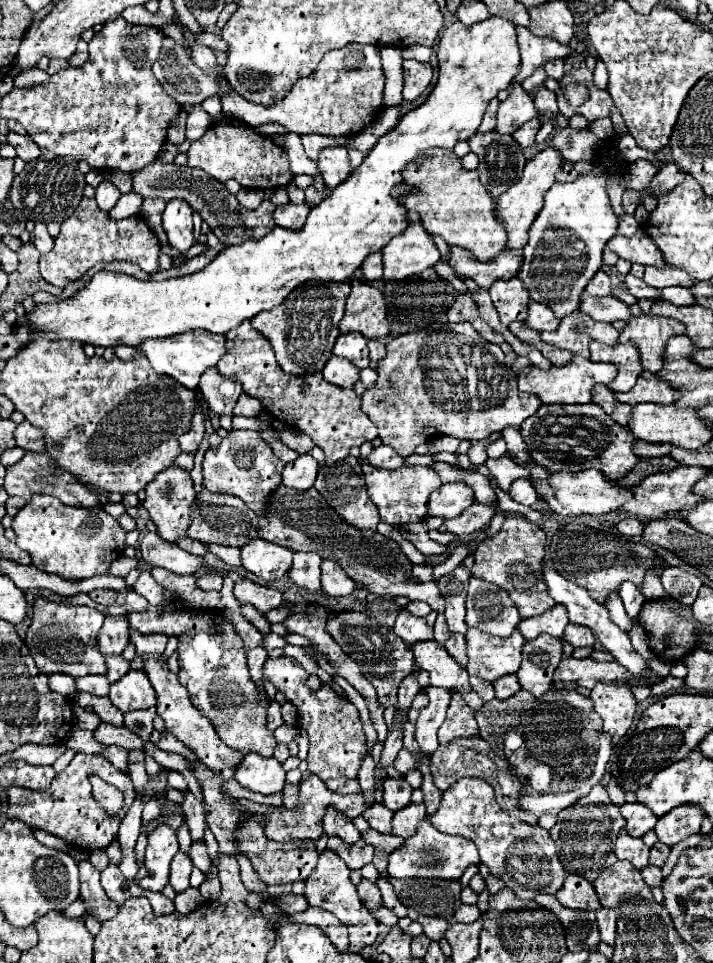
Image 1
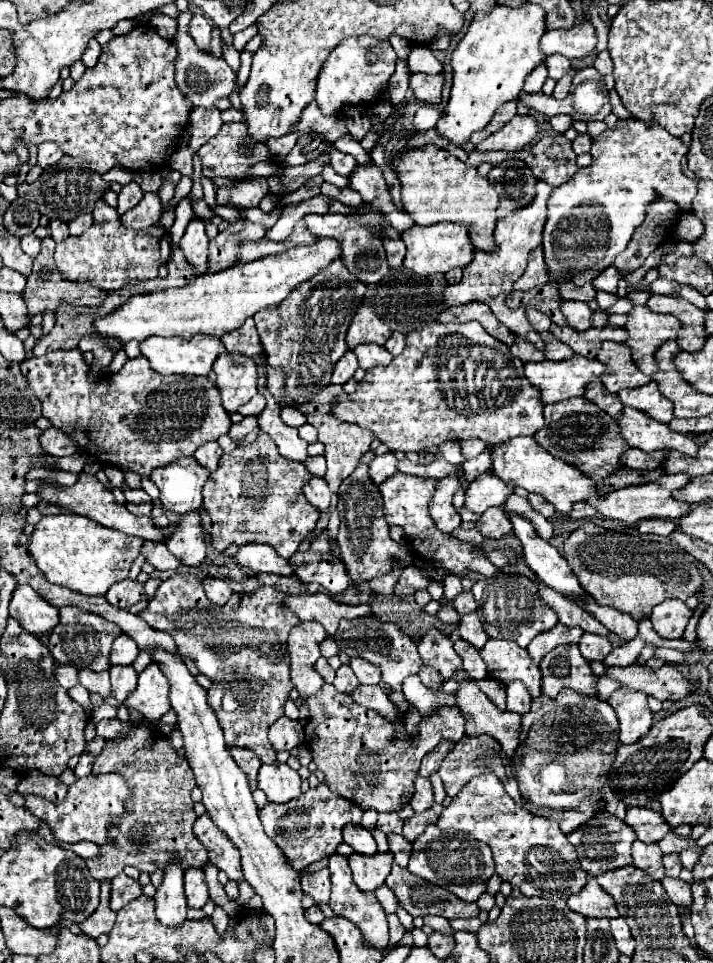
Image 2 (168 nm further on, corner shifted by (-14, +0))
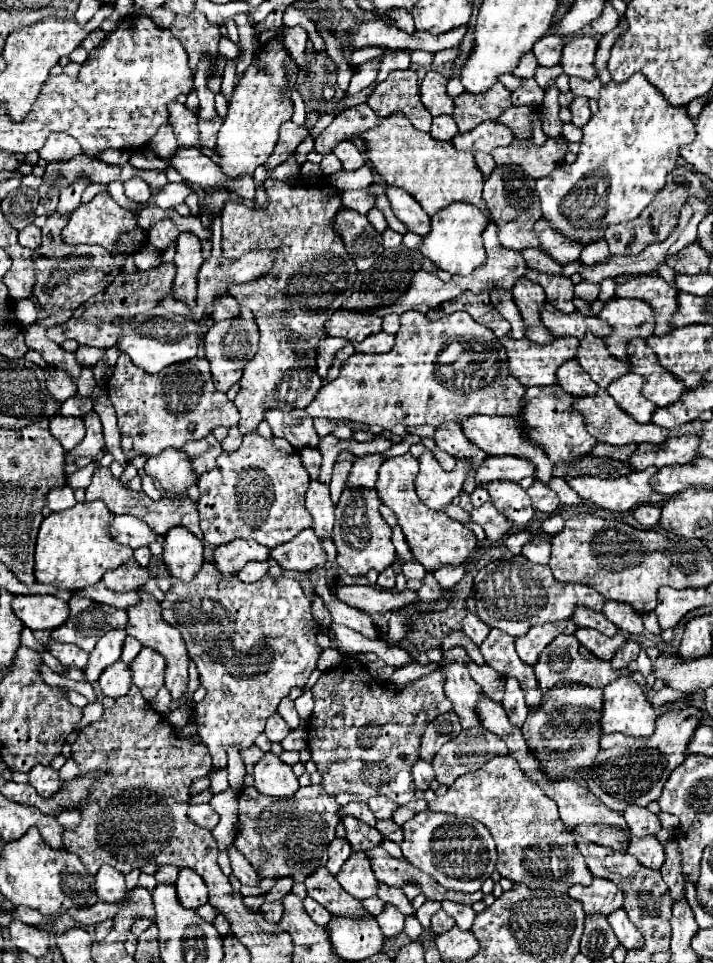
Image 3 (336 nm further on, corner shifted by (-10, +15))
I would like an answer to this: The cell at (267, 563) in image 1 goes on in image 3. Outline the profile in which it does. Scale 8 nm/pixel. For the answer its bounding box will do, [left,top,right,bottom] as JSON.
[212,539,270,575]

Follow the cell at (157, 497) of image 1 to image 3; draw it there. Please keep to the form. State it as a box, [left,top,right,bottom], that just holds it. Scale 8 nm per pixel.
[162,527,204,581]

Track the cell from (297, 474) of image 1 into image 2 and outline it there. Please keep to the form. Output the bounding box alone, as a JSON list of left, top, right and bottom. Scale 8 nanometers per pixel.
[304,476,330,512]

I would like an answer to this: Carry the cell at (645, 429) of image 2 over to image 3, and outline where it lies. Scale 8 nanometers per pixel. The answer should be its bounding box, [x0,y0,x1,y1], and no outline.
[574,389,668,445]

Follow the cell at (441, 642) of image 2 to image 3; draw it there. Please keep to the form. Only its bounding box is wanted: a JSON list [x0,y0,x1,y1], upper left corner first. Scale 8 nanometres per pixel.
[438,647,480,729]

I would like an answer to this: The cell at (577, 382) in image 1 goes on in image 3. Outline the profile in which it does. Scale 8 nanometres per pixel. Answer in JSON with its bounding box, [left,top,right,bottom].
[500,337,580,387]

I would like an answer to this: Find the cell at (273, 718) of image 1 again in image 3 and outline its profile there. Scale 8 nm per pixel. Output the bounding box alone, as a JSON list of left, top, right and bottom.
[264,713,288,741]

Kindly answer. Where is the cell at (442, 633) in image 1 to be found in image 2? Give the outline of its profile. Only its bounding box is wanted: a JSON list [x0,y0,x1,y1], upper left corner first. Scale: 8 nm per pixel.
[438,604,460,624]

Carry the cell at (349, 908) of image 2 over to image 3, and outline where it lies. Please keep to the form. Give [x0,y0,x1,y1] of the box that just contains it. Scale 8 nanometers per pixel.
[326,839,352,875]

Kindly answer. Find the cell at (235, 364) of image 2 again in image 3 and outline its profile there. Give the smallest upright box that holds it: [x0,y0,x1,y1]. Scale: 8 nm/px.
[204,317,258,393]

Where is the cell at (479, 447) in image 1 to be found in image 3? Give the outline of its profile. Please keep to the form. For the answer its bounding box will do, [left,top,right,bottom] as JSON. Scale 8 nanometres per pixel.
[416,451,474,511]

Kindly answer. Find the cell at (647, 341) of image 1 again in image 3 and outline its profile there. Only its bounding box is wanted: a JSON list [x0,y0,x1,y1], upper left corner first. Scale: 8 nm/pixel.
[598,299,656,359]

